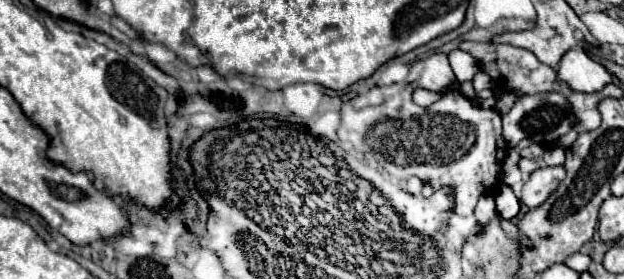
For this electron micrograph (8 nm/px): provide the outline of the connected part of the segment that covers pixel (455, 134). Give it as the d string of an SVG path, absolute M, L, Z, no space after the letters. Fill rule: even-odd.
M433 54L413 66L421 68L415 78L383 104L365 108L357 108L357 100L343 104L339 140L349 140L365 156L377 154L377 162L383 156L383 166L397 178L419 176L429 180L435 190L451 186L455 190L455 214L469 216L477 200L493 194L501 180L501 164L509 150L501 134L501 114L493 108L485 110L471 104L461 92L451 92L429 108L417 106L411 98L415 88L445 88L455 80L455 74L445 54Z

